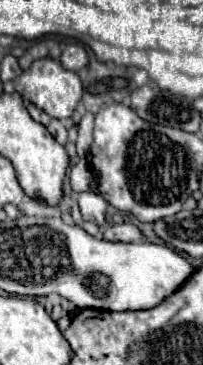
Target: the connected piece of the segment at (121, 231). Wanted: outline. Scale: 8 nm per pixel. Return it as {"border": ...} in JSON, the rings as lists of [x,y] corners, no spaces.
{"border":[[[122,223],[122,225],[112,225],[104,231],[106,241],[120,241],[120,243],[140,243],[142,235],[140,229],[132,223]]]}

